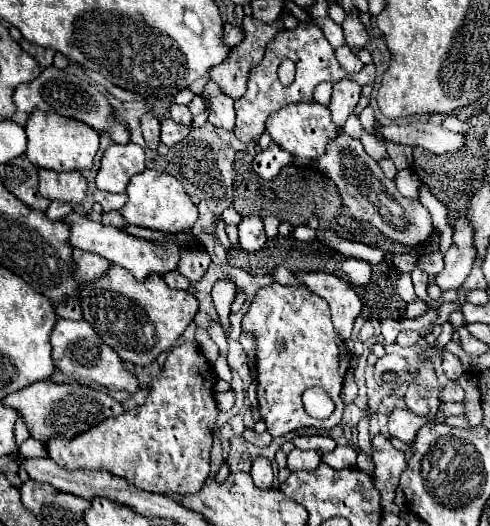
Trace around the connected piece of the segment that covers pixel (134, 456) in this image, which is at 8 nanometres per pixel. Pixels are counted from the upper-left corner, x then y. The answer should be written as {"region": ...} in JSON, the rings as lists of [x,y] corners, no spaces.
{"region":[[[186,341],[168,353],[164,367],[148,383],[144,405],[104,419],[104,423],[70,441],[52,439],[46,447],[48,457],[64,469],[110,471],[144,491],[160,495],[196,493],[210,473],[212,431],[218,419],[214,379],[216,373],[198,343]]]}

